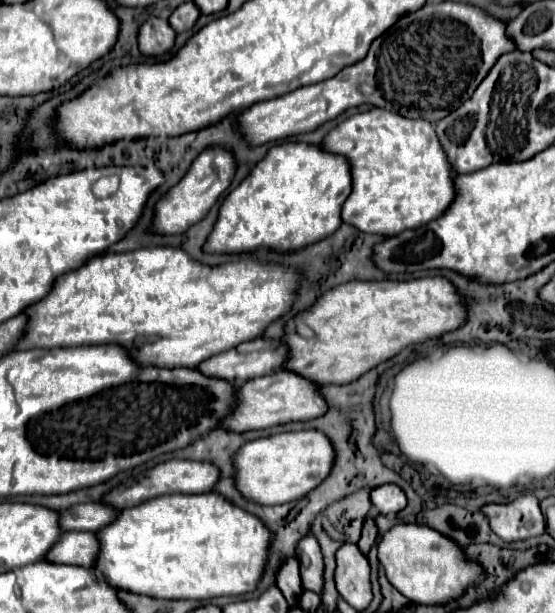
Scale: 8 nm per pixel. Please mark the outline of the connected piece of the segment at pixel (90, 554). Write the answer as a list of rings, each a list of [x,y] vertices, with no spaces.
[[[70,531],[62,535],[58,545],[52,547],[46,559],[60,565],[92,567],[98,561],[98,555],[100,555],[100,541],[96,533]]]

